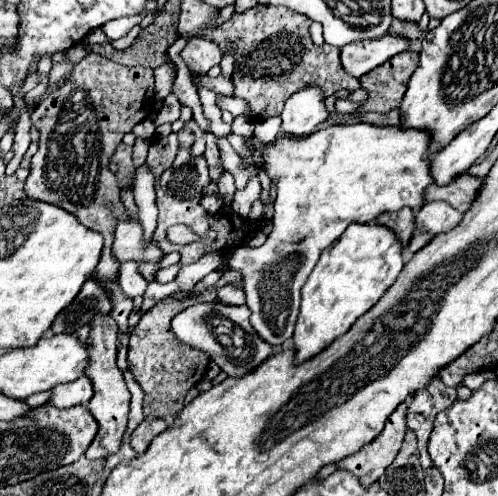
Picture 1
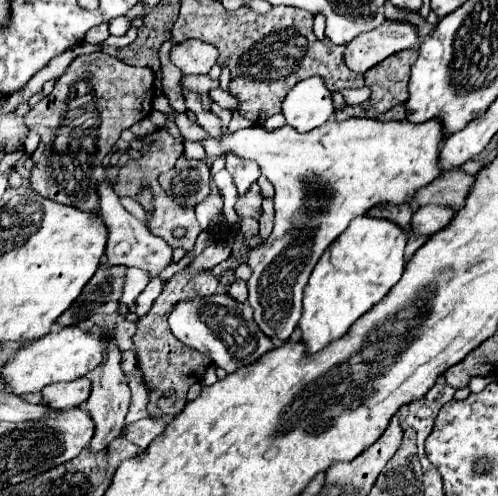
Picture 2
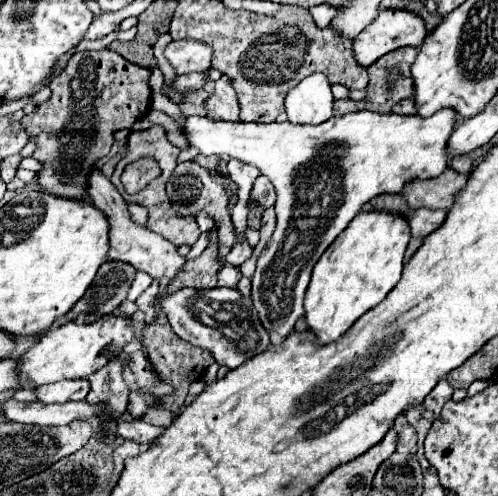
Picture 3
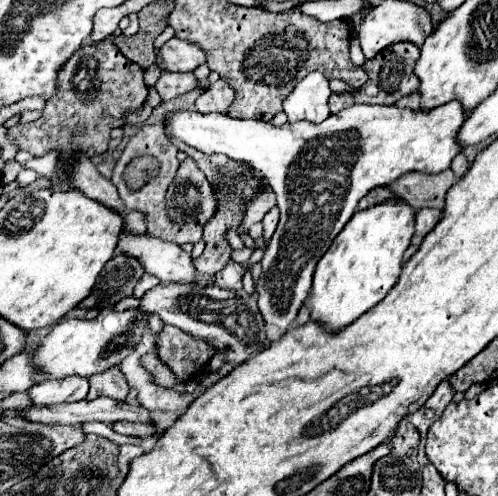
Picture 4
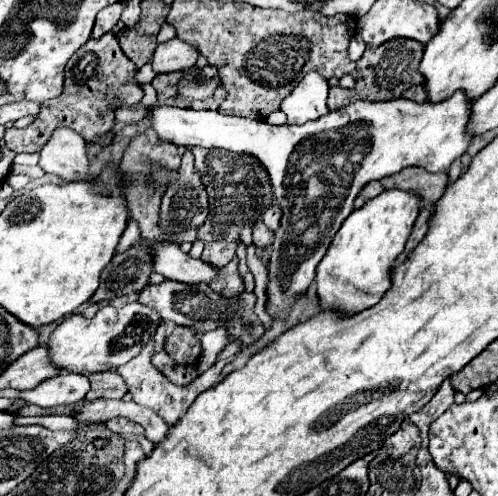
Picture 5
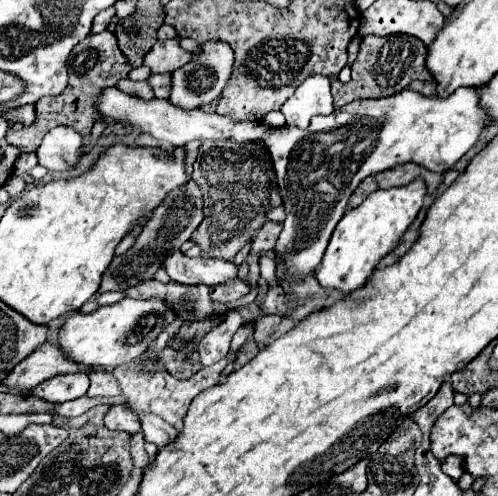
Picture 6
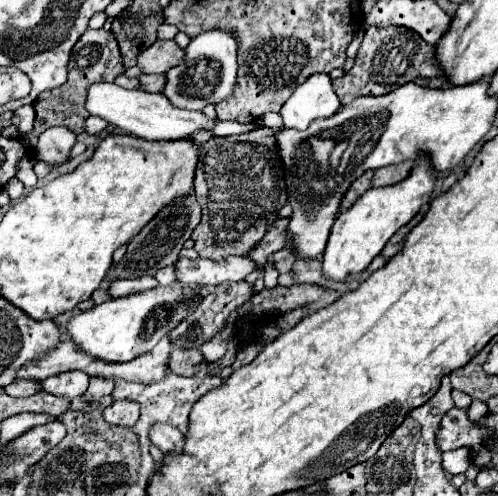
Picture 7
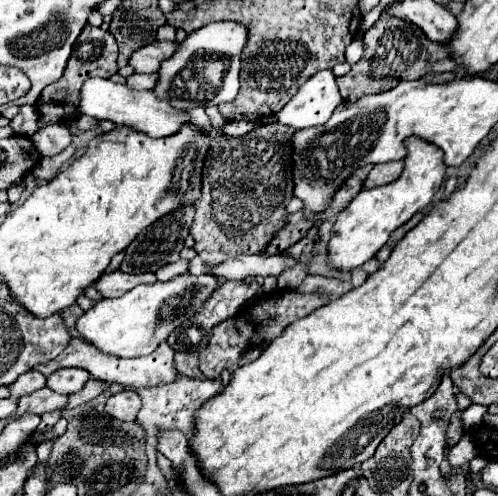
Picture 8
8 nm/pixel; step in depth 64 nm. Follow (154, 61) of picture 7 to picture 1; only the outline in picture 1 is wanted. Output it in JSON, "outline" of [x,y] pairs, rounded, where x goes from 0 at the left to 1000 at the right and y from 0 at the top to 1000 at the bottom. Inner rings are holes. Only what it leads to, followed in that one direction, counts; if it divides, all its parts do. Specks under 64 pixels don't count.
{"outline":[[[382,77],[369,93],[369,101],[361,105],[365,121],[373,125],[378,141],[386,149],[418,149],[418,141],[426,133],[442,129],[446,105],[442,97],[410,77]]]}

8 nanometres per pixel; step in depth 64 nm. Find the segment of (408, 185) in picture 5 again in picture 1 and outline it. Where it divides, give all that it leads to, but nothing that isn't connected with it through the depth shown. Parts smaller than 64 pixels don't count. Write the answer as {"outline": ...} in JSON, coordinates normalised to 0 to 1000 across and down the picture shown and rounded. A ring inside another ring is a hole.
{"outline":[[[944,351],[920,355],[916,363],[908,363],[908,371],[896,371],[896,375],[863,371],[851,383],[851,407],[892,403],[904,415],[912,415],[920,427],[936,427],[956,395],[964,371],[968,371],[968,359],[952,359]]]}

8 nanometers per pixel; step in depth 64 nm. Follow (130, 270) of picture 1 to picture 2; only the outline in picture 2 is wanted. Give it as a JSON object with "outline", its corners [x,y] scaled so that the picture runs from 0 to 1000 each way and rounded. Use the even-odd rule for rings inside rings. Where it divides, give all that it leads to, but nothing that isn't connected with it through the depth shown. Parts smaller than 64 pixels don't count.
{"outline":[[[261,540],[257,552],[253,552],[253,577],[249,577],[249,593],[245,593],[245,613],[257,613],[265,617],[273,597],[293,581],[293,573],[301,569],[301,556],[297,548],[289,544],[277,544],[277,540]]]}

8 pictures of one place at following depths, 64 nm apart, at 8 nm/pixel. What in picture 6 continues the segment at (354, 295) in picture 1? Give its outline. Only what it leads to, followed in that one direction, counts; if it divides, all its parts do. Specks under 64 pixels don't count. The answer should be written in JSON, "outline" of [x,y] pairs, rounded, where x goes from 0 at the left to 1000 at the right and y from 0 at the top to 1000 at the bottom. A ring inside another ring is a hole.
{"outline":[[[839,355],[811,379],[779,379],[779,383],[759,379],[755,387],[739,391],[719,419],[699,423],[683,444],[683,452],[675,456],[675,468],[667,472],[667,484],[647,520],[647,532],[635,544],[639,569],[651,581],[679,581],[695,593],[731,577],[731,569],[751,548],[759,524],[799,492],[803,476],[827,452],[827,444],[847,419],[855,391],[859,379],[851,363],[843,363]]]}

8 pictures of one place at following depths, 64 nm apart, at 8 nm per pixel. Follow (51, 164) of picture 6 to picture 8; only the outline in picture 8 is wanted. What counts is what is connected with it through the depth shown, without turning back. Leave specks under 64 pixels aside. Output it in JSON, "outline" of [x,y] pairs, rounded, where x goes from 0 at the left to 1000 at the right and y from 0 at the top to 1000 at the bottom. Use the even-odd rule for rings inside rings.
{"outline":[[[96,250],[64,270],[64,286],[84,315],[108,315],[141,290],[141,262],[129,250]]]}

